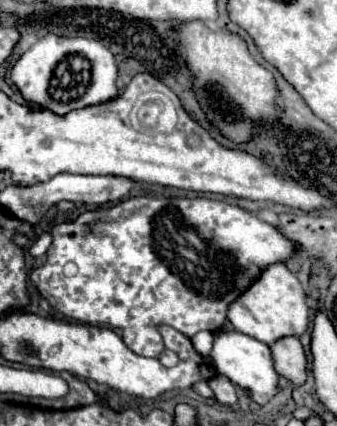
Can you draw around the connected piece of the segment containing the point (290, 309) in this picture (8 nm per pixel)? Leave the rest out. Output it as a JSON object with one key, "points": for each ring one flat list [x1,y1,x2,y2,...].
{"points":[[284,264,268,266,262,272,260,280,254,282,230,306,230,312,228,312,228,320,238,332,252,336,264,344,274,344,284,336,302,336,308,330,308,318,310,318,308,294,302,288,296,274,290,272]]}

